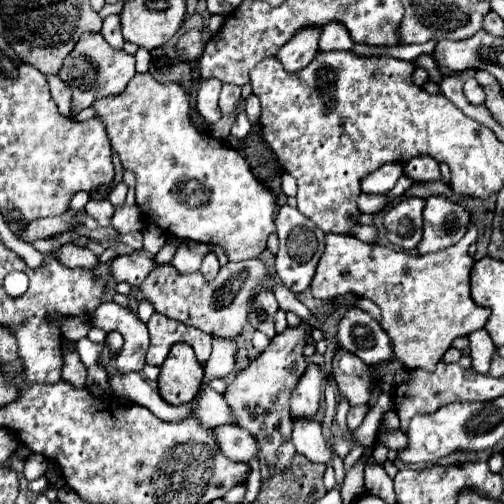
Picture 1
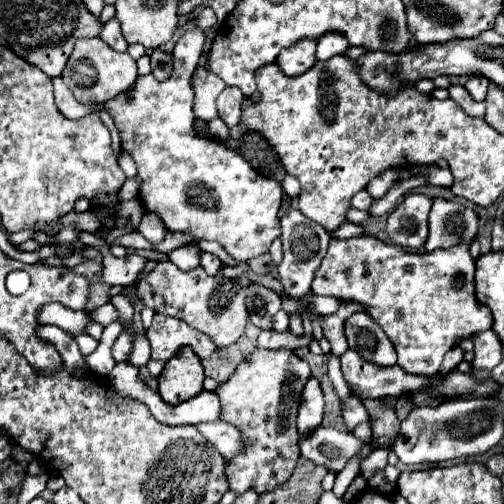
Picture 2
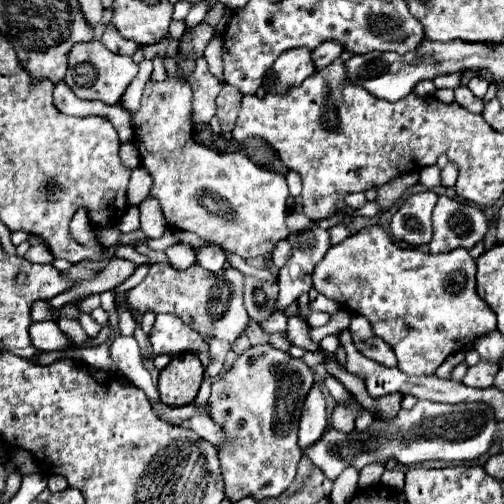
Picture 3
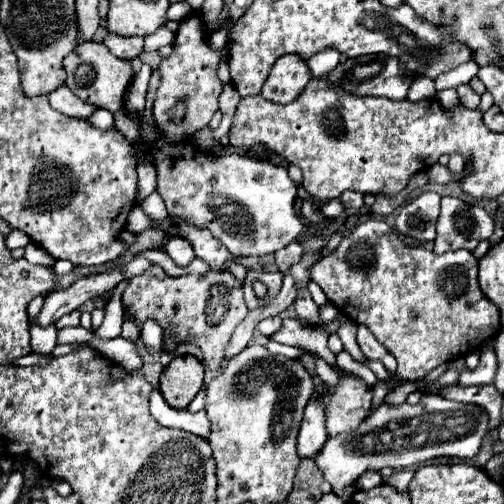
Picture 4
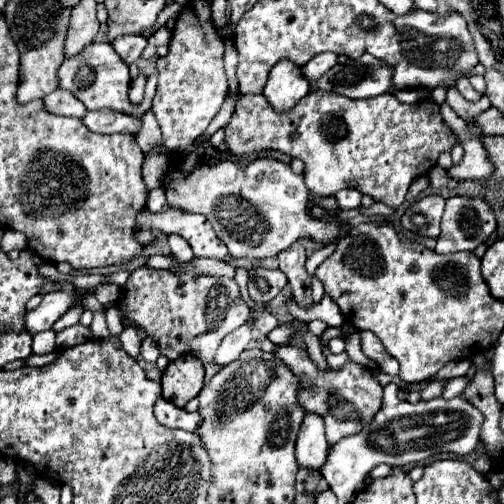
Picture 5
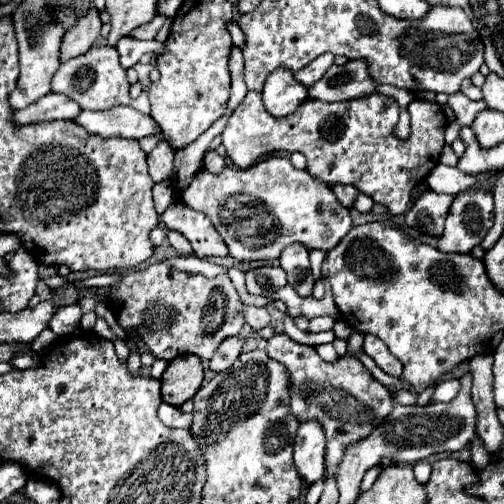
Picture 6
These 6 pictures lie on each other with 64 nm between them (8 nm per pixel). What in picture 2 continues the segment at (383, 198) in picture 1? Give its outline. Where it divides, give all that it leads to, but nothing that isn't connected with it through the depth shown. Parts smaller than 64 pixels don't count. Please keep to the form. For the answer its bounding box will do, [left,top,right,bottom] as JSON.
[352,190,374,212]

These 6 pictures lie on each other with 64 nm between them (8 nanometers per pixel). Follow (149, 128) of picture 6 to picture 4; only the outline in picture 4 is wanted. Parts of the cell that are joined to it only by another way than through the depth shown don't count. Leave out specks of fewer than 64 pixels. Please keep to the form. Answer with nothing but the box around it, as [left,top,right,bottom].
[90,110,114,128]

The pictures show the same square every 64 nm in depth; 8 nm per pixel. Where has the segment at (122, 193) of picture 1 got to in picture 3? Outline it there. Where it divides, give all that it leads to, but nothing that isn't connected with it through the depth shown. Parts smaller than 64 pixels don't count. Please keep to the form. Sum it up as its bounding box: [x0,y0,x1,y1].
[128,168,152,206]

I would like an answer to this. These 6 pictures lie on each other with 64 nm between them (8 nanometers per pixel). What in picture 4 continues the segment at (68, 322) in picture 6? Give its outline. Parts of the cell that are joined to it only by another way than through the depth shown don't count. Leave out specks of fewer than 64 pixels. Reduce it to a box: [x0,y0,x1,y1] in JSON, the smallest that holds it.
[56,310,80,328]

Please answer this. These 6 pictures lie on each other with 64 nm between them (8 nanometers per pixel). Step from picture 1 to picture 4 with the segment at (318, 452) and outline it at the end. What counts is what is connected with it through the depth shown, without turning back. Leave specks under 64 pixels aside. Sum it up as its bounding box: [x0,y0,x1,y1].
[316,394,490,494]

